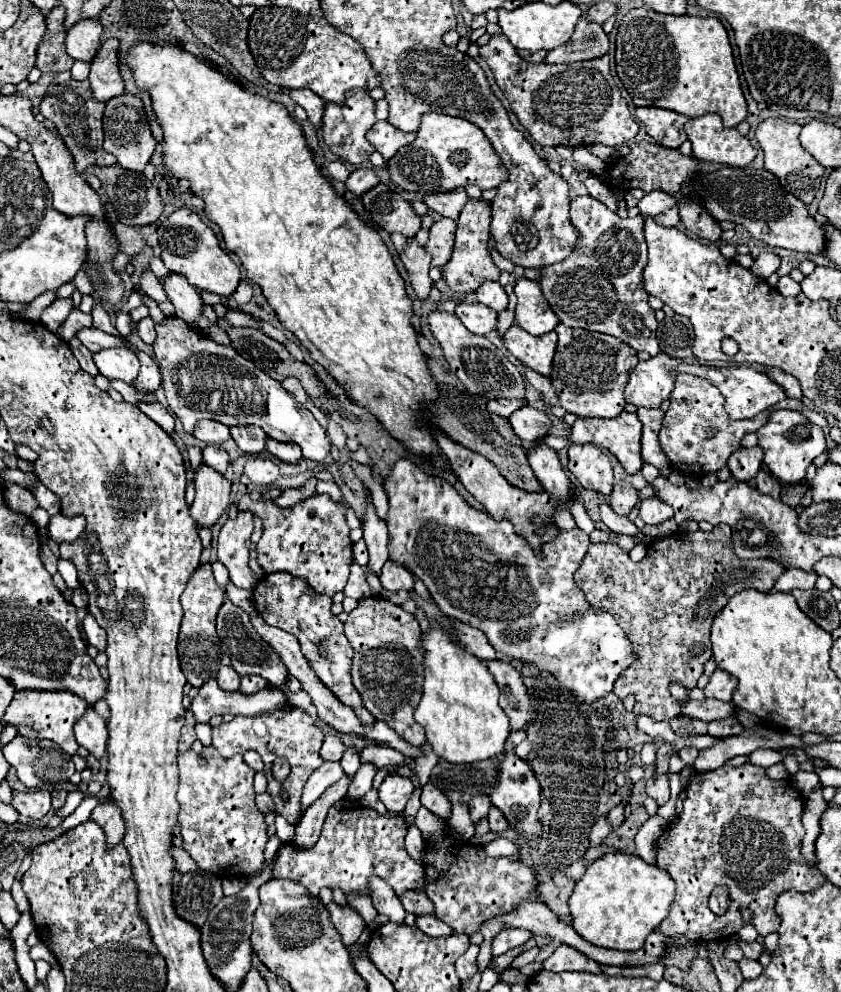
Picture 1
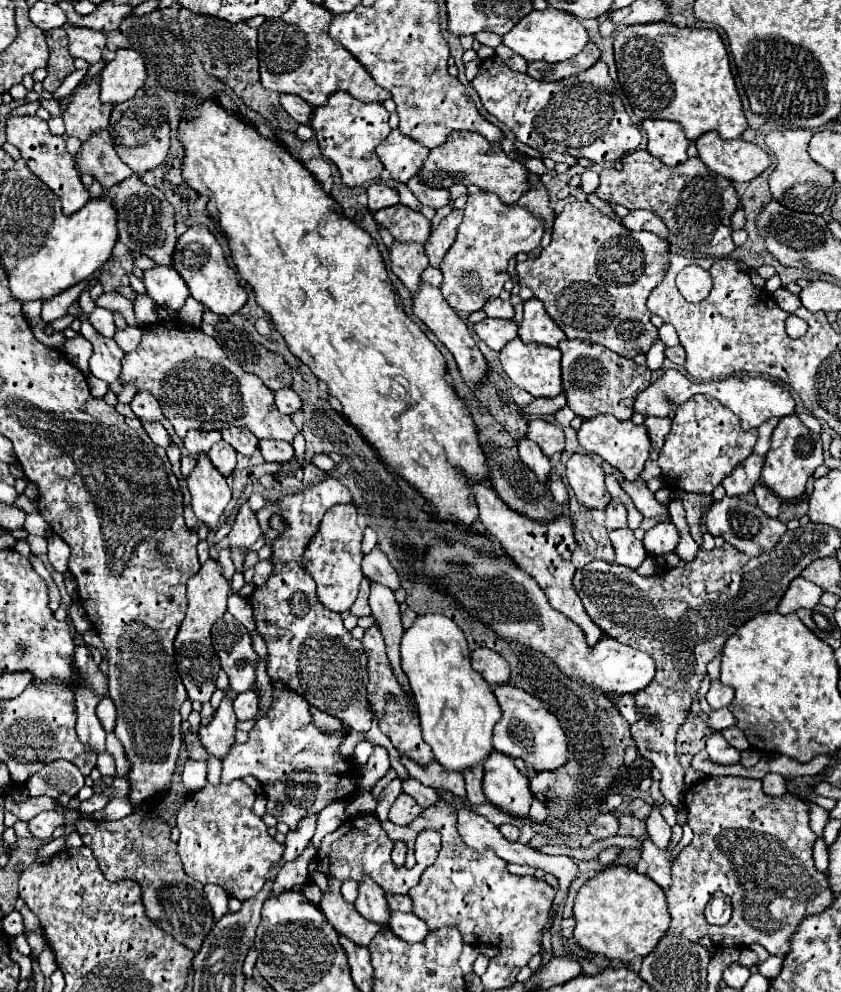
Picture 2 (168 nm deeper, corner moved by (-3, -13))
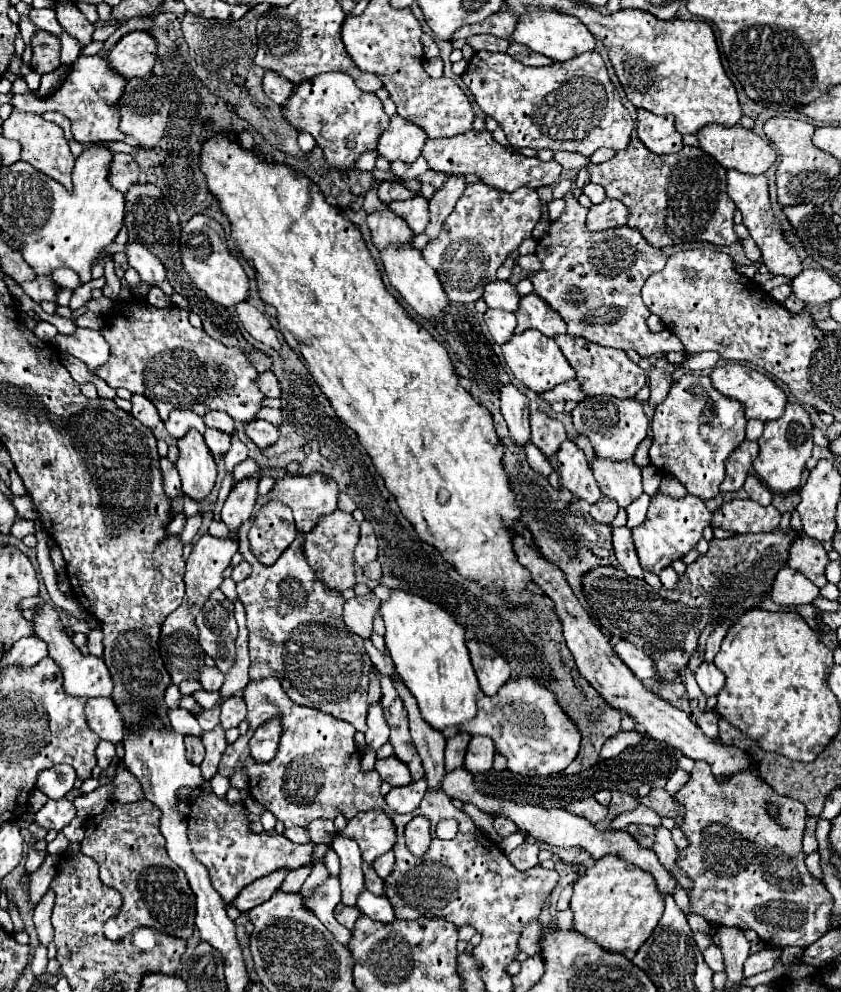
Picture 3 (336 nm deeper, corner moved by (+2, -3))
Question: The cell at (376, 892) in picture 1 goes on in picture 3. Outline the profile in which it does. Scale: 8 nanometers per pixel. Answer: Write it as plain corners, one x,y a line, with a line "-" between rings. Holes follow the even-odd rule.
341,835
335,837
333,843
335,853
341,859
341,891
343,891
343,903
349,907
357,905
359,895
365,891
365,875
361,869
361,851
353,839
345,839

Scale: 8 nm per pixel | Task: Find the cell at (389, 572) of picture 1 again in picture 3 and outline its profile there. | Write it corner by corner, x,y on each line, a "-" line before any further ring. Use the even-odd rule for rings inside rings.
369,521
361,523
361,539
355,547
355,561
359,567
365,567
377,559
377,537

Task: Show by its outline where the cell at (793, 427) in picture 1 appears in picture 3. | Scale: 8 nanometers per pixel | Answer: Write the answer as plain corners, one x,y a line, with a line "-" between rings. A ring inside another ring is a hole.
787,403
783,417
775,421
765,423
765,431
759,439
759,455
753,463
755,473
759,479
777,493
789,493
799,487
801,471
805,469
807,459
813,451
813,423
809,419
809,413
799,403

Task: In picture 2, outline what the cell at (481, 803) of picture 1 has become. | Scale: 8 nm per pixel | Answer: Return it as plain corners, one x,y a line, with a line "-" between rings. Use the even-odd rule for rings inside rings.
476,765
474,769
466,769
464,773
464,783
466,783
466,793
472,805
480,805
486,801
484,793
482,793
482,765

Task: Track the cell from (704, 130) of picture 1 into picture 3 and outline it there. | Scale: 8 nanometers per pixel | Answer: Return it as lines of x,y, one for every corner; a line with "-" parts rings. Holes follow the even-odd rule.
705,125
703,129
697,131
697,139
699,139
699,147
705,153
709,153
717,163
721,163
725,169
737,169
749,175
765,173
775,163
775,157
777,157
773,147
767,141
757,137
751,129
743,129
741,125
735,125
731,129
723,125

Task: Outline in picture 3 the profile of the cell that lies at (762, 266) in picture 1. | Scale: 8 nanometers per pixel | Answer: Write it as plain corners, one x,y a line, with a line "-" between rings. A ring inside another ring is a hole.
747,237
747,239
741,241
741,243
743,243
743,251
745,251
747,259
749,259
753,265
761,265
761,251
759,251
759,247
753,243
753,239

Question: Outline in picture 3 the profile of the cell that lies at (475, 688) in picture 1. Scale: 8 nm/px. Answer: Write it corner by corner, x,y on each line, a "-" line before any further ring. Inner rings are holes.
397,589
391,591
389,601
381,603
381,615
387,627
385,645
389,647
397,673
401,675
409,691
415,695
423,719
437,731
443,731
445,727
461,727
463,723
475,719
477,695
481,695
481,687
469,661
469,651
465,645
465,629
439,605

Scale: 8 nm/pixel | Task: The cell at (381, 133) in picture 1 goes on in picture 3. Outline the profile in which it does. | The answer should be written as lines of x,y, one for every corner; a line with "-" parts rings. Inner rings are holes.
393,115
389,127
381,133
377,153
387,161
405,161
413,163
427,141
427,135
411,121

